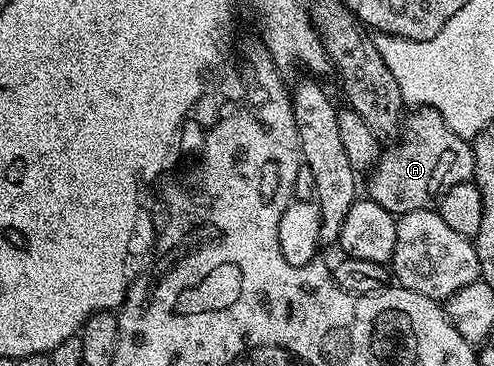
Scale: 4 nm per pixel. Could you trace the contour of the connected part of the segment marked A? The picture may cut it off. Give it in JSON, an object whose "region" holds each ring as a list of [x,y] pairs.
{"region":[[[414,108],[401,123],[400,140],[379,153],[368,177],[370,179],[364,182],[365,189],[366,186],[370,189],[368,197],[390,214],[401,216],[428,210],[437,207],[448,188],[473,179],[474,152],[471,143],[457,135],[438,111]]]}

